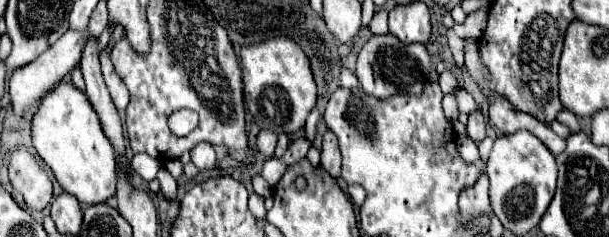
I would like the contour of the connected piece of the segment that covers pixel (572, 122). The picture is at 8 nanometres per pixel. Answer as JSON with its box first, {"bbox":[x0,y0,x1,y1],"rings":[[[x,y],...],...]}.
{"bbox":[557,111,581,131],"rings":[[[559,111],[559,115],[557,115],[557,121],[559,123],[563,123],[563,125],[567,125],[571,131],[579,131],[581,129],[581,125],[579,125],[579,119],[571,113],[571,111]]]}

